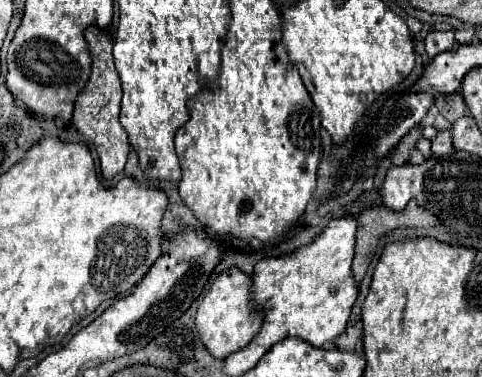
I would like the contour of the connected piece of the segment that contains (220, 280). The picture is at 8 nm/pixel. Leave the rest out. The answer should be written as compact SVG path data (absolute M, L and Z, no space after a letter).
M229 267L217 275L217 279L213 281L207 295L197 307L197 317L195 317L197 333L201 337L203 347L211 355L215 355L215 359L225 359L227 355L239 351L259 331L261 317L253 313L249 307L249 285L251 285L249 275L245 275L237 267Z

